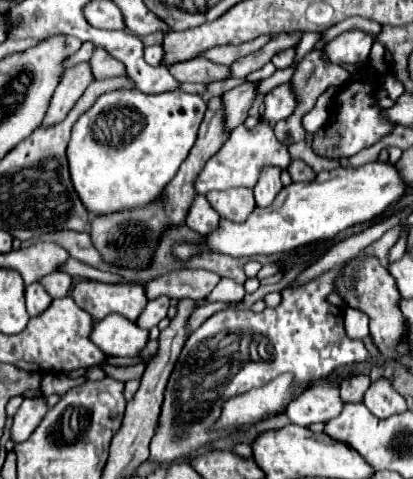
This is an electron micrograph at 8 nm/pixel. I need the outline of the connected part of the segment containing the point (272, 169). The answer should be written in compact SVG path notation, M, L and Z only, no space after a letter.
M266 166L260 172L260 178L254 186L254 196L256 196L256 206L270 206L274 196L280 192L282 182L280 182L280 168L276 166Z

